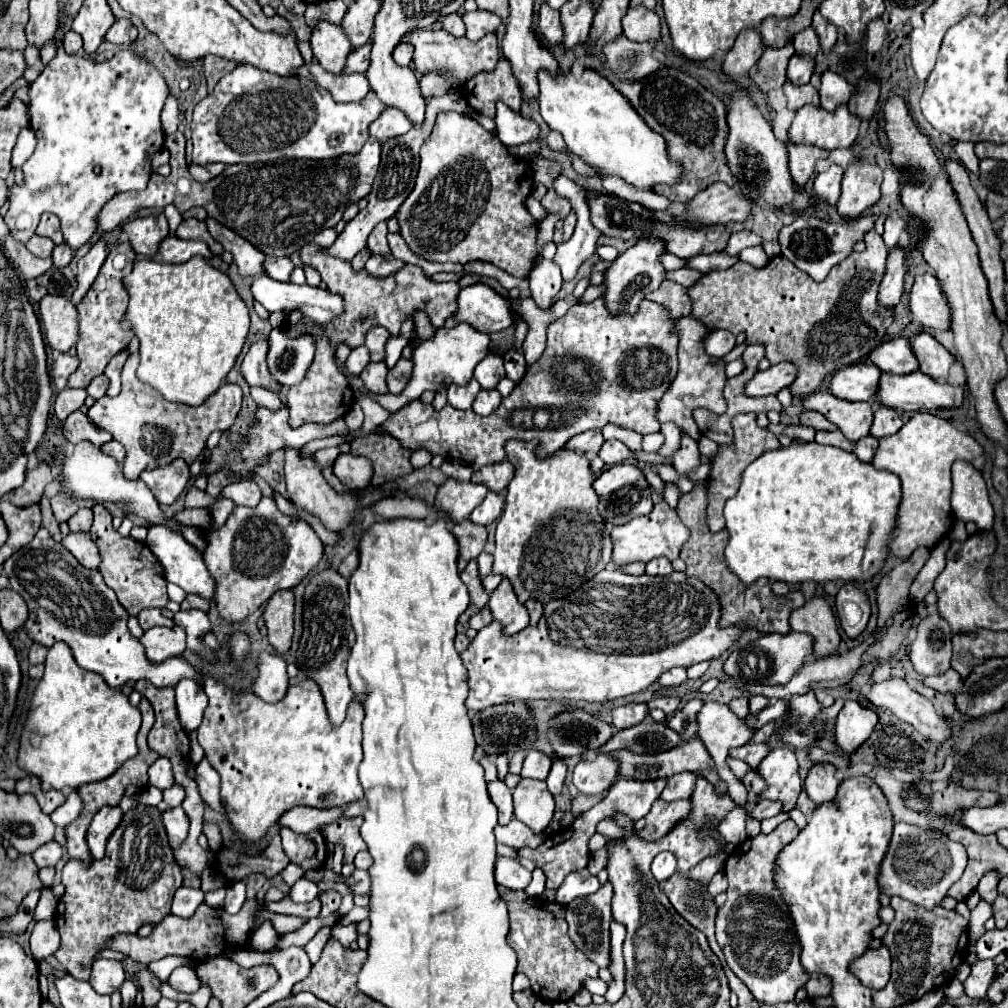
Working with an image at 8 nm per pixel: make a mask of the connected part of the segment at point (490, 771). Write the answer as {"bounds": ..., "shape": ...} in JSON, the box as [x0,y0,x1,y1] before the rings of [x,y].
{"bounds":[479,754,497,782],"shape":[[[485,754],[479,762],[481,762],[481,766],[485,768],[485,778],[487,778],[487,782],[493,782],[493,780],[497,778],[497,766],[495,766],[495,762],[491,760],[491,756]]]}

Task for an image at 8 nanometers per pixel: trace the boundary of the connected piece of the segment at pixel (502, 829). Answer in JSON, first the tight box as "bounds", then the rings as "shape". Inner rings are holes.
{"bounds":[495,818,545,848],"shape":[[[515,818],[505,826],[495,826],[495,838],[501,844],[513,848],[537,848],[545,842],[545,834],[533,834],[525,824],[517,822]]]}

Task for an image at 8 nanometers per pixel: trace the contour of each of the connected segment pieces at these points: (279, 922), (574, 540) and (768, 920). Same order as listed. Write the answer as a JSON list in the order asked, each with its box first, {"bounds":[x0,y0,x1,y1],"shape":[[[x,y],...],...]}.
[{"bounds":[105,900,307,964],"shape":[[[247,900],[243,904],[243,908],[239,910],[239,914],[231,916],[227,914],[225,910],[217,910],[217,908],[211,908],[207,904],[201,904],[195,912],[193,918],[177,918],[173,914],[165,916],[165,920],[161,920],[161,924],[155,926],[153,934],[151,936],[139,936],[139,934],[117,934],[113,936],[111,940],[107,940],[109,944],[105,944],[109,950],[115,950],[115,952],[121,952],[125,956],[131,956],[135,962],[141,962],[141,964],[149,964],[153,960],[161,960],[169,954],[177,954],[177,956],[187,956],[195,962],[203,962],[203,960],[209,960],[209,958],[215,958],[215,956],[231,956],[235,950],[241,950],[241,948],[247,948],[249,944],[249,936],[251,936],[251,918],[253,914],[257,912],[259,920],[257,920],[257,926],[263,922],[263,920],[271,920],[275,930],[283,936],[287,932],[293,932],[297,928],[301,928],[307,920],[305,918],[297,918],[297,916],[285,916],[285,914],[271,914],[263,908],[257,906],[257,900]]]},{"bounds":[493,440,611,604],"shape":[[[509,440],[505,444],[507,460],[515,466],[515,476],[507,488],[507,504],[497,522],[493,554],[493,574],[499,574],[513,584],[521,604],[531,598],[541,604],[565,598],[567,594],[575,592],[573,588],[589,582],[611,562],[611,538],[597,512],[597,494],[591,488],[593,474],[589,470],[589,456],[561,448],[553,456],[537,460],[535,446],[537,442],[519,440]]]},{"bounds":[717,818,809,1004],"shape":[[[789,818],[771,834],[757,834],[741,842],[725,860],[729,880],[727,902],[717,914],[717,942],[735,976],[751,990],[753,998],[763,1004],[781,1004],[795,1000],[795,992],[805,986],[809,976],[799,962],[799,944],[789,920],[789,908],[775,892],[773,862],[777,852],[797,836],[799,828]]]}]

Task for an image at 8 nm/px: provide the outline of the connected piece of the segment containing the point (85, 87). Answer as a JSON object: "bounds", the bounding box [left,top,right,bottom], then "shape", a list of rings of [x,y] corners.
{"bounds":[5,46,169,250],"shape":[[[57,46],[57,56],[45,66],[45,70],[41,72],[41,76],[31,84],[29,88],[29,114],[31,114],[31,130],[37,134],[37,148],[33,152],[33,156],[21,166],[23,174],[25,174],[25,184],[23,186],[13,186],[11,192],[9,192],[9,202],[11,202],[11,208],[9,212],[5,214],[5,224],[9,226],[9,232],[11,236],[17,240],[17,242],[27,242],[33,234],[35,234],[35,228],[39,224],[39,218],[43,212],[50,212],[55,214],[60,220],[60,227],[63,233],[65,242],[73,250],[81,248],[93,234],[95,234],[95,214],[101,210],[101,206],[105,204],[105,200],[109,200],[111,196],[119,194],[119,192],[141,192],[147,188],[149,184],[149,178],[151,178],[151,164],[149,164],[149,154],[151,152],[157,152],[163,148],[163,142],[165,142],[165,134],[163,134],[163,128],[161,128],[161,110],[165,106],[165,100],[169,96],[169,88],[165,84],[165,78],[151,66],[147,64],[145,60],[139,60],[133,52],[129,50],[123,50],[123,52],[117,52],[111,60],[107,62],[101,62],[101,64],[95,64],[95,60],[91,58],[81,58],[81,56],[71,56],[71,54],[65,54],[63,52],[63,46]]]}

